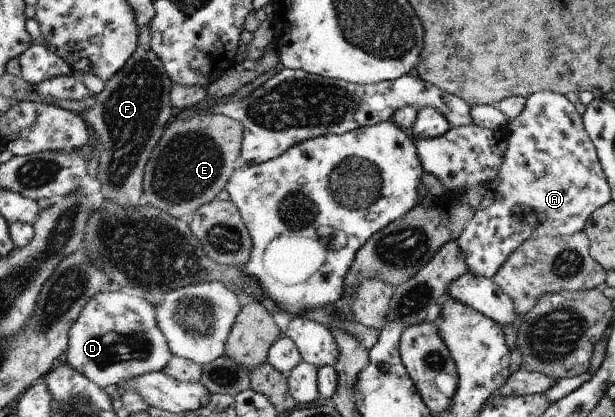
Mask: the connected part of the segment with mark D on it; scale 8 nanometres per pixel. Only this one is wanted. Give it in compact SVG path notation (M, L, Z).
M112 288L108 291L101 290L80 311L79 318L68 331L68 349L63 362L88 376L99 387L107 387L107 385L124 386L143 374L162 371L168 365L169 359L171 351L167 335L159 326L159 321L155 321L155 307L151 302L145 301L145 298L137 292Z

